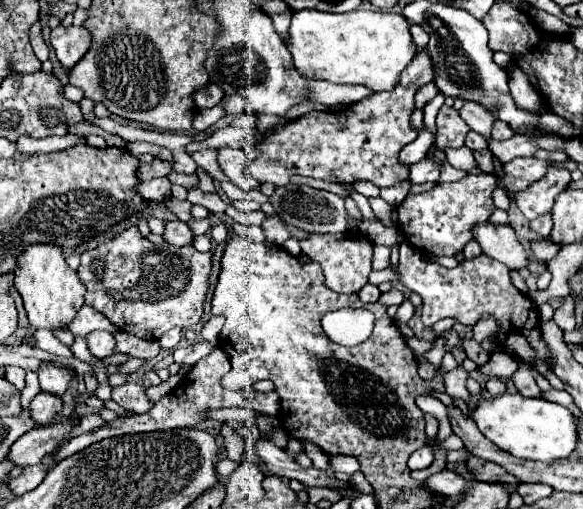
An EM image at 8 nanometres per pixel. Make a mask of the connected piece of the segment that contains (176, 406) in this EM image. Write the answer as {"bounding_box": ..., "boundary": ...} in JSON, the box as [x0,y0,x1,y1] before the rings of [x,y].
{"bounding_box":[57,347,279,459],"boundary":[[[215,347],[207,357],[199,359],[191,371],[183,377],[183,383],[177,385],[177,389],[173,389],[171,393],[167,393],[163,399],[159,399],[155,403],[155,407],[149,411],[149,413],[143,413],[143,415],[135,415],[135,417],[119,417],[119,419],[113,419],[109,421],[107,425],[99,427],[99,429],[93,429],[93,431],[87,431],[75,439],[71,439],[69,443],[65,443],[59,451],[59,457],[57,459],[65,459],[81,449],[85,449],[87,445],[93,445],[101,439],[107,439],[107,437],[115,437],[115,435],[125,435],[125,433],[147,433],[147,431],[167,431],[167,429],[193,429],[197,427],[201,421],[207,419],[207,411],[211,409],[223,409],[223,407],[245,407],[245,409],[251,409],[251,411],[257,411],[257,413],[265,413],[265,415],[277,415],[279,411],[279,403],[277,403],[277,393],[271,391],[271,393],[259,393],[255,389],[249,389],[249,391],[227,391],[227,389],[221,389],[221,383],[219,379],[229,371],[229,357],[223,349]]]}

